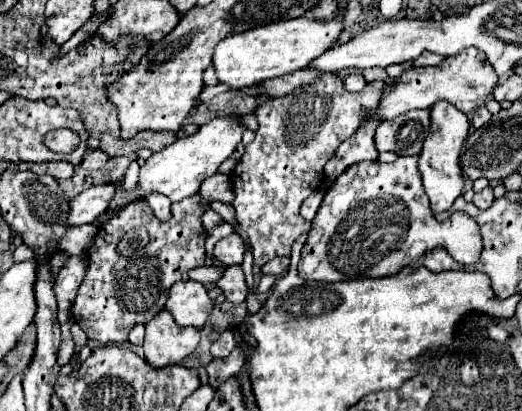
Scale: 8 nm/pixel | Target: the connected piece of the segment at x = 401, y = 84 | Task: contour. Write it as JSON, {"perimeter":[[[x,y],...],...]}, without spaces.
{"perimeter":[[[469,47],[453,57],[447,57],[437,67],[409,67],[403,71],[403,77],[397,77],[393,83],[385,83],[379,105],[375,109],[369,109],[365,119],[379,119],[379,121],[391,121],[407,111],[413,109],[429,109],[437,101],[449,101],[463,113],[473,113],[477,107],[487,103],[487,97],[491,95],[493,87],[497,85],[497,73],[487,61],[485,53],[481,53],[475,47]]]}

